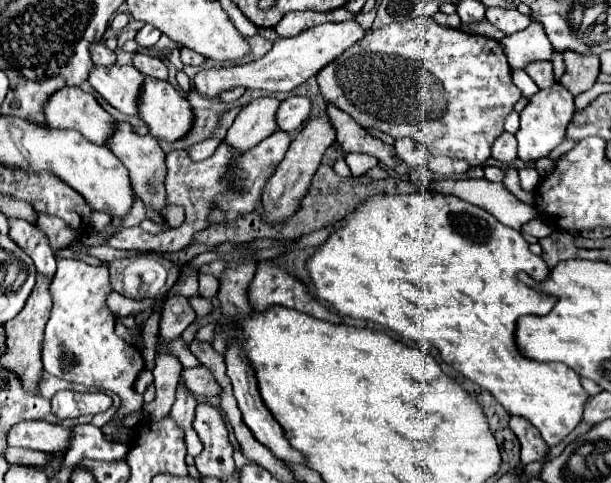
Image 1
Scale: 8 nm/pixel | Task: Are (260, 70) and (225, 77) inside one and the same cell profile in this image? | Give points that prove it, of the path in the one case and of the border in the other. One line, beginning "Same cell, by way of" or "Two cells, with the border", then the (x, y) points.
Same cell, by way of (243, 74)

